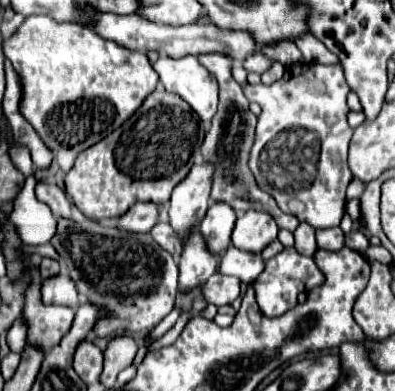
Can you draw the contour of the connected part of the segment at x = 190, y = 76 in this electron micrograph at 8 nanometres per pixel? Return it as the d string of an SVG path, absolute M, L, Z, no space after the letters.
M184 56L184 58L160 58L156 64L154 64L154 70L158 72L164 88L168 92L174 92L178 94L182 100L186 100L192 110L200 116L202 122L210 122L212 116L216 114L216 106L218 106L218 84L216 84L216 78L198 62L196 56Z

